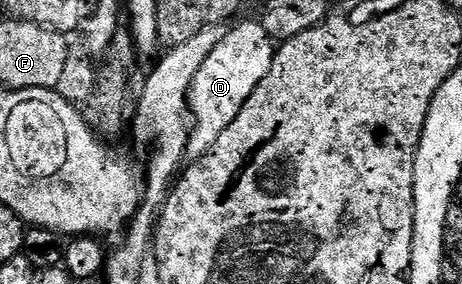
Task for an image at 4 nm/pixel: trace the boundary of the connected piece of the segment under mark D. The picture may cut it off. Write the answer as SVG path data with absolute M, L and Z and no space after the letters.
M259 21L242 22L234 28L229 27L217 46L210 52L209 58L202 62L194 78L191 80L186 95L186 108L190 110L194 126L185 139L185 151L192 156L197 156L205 152L217 141L218 135L226 128L239 114L241 106L248 100L250 94L257 88L258 82L269 73L275 56L274 42L266 34Z

